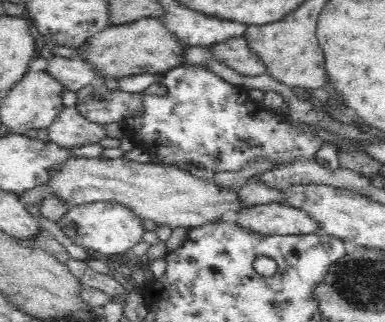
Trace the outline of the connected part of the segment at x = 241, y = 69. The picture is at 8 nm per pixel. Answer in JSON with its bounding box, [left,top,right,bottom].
[205,36,266,76]

